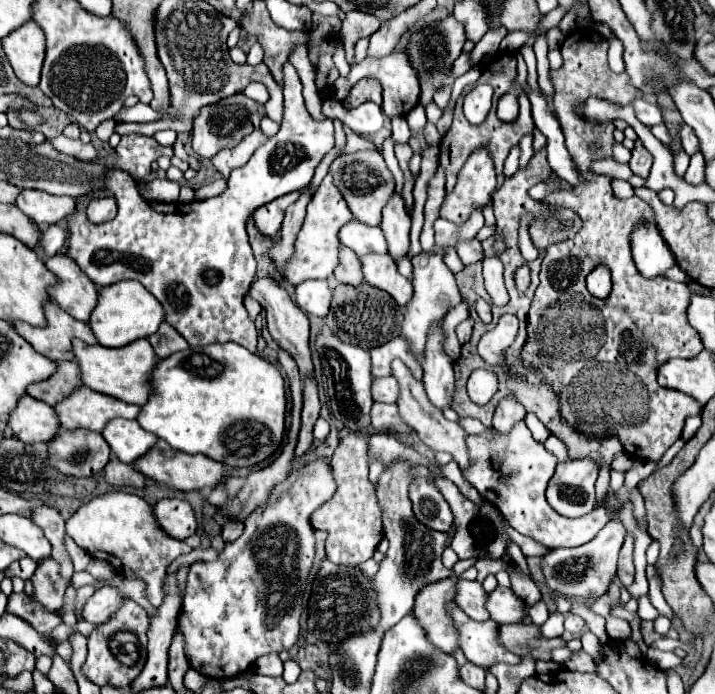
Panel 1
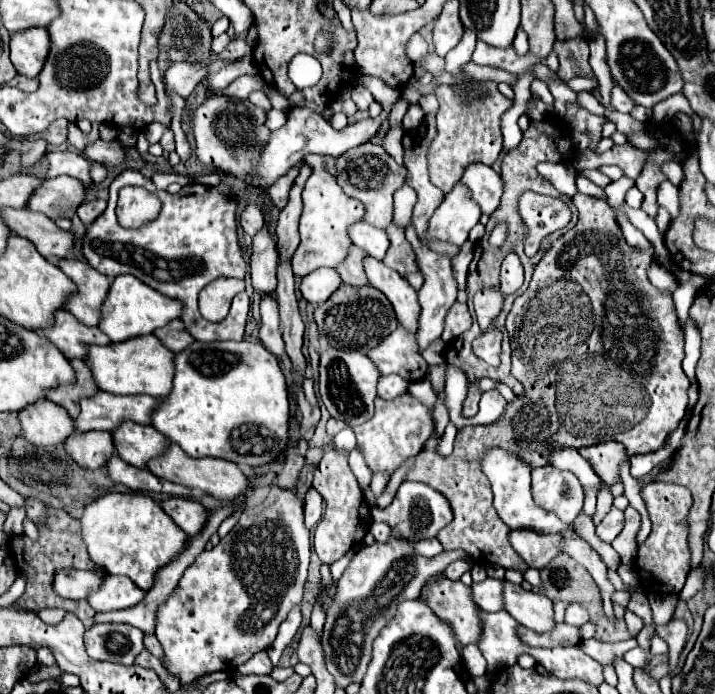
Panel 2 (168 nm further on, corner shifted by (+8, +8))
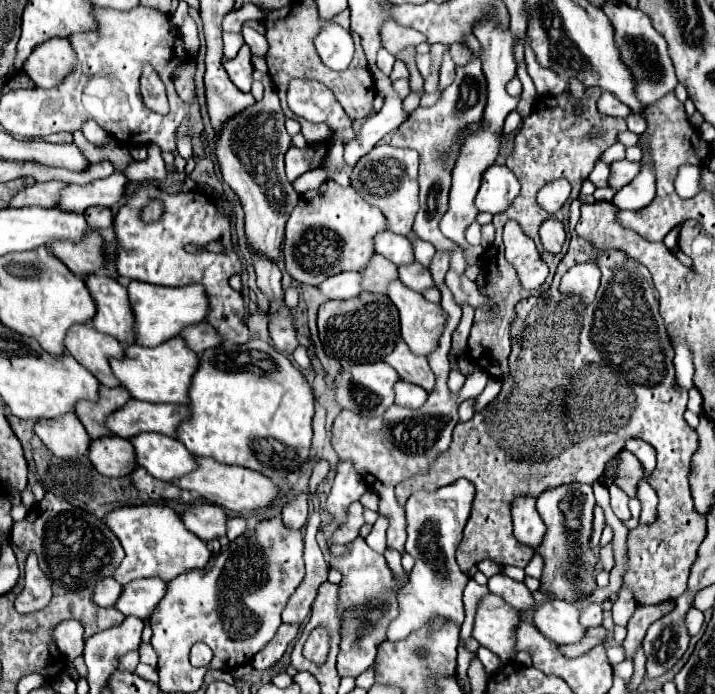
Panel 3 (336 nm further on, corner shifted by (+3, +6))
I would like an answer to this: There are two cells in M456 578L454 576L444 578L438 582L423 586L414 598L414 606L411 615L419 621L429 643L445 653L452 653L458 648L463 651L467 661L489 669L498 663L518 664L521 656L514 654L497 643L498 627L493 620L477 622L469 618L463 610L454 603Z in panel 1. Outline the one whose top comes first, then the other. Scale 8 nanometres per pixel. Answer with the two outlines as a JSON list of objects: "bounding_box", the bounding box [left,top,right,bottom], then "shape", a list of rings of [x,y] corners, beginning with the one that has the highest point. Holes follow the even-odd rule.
[{"bounding_box":[410,576,458,653],"shape":[[[454,576],[423,586],[410,612],[423,627],[429,643],[445,653],[458,649],[458,635],[446,611],[446,603],[454,601],[455,586]]]},{"bounding_box":[446,601,521,669],"shape":[[[454,601],[446,603],[446,611],[458,635],[458,648],[463,651],[467,661],[486,669],[498,663],[514,665],[521,661],[521,656],[506,650],[497,643],[498,627],[500,625],[493,620],[477,622],[469,618],[463,610],[459,609],[459,606],[457,606]]]}]

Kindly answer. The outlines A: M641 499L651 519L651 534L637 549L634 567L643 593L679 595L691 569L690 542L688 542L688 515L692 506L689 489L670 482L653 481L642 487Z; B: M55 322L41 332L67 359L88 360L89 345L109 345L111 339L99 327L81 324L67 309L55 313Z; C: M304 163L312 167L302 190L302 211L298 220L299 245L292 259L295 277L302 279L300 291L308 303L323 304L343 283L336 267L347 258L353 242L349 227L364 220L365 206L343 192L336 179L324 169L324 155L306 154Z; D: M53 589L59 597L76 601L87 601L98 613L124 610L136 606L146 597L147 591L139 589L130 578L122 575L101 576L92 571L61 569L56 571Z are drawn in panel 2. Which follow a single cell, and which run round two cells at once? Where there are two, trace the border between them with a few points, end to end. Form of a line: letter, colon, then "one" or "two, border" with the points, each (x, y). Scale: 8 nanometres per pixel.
A: one
B: one
C: two, border (335, 268), (331, 266), (319, 267), (301, 278)
D: two, border (103, 576), (103, 581), (96, 590), (86, 597), (86, 600)

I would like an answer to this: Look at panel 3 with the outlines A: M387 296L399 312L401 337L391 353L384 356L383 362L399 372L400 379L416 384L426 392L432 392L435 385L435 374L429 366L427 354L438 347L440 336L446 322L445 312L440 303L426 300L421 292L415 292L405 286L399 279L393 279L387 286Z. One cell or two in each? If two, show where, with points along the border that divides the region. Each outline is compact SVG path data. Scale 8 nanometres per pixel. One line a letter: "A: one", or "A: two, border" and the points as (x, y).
A: two, border (401, 336), (414, 353), (426, 357)

